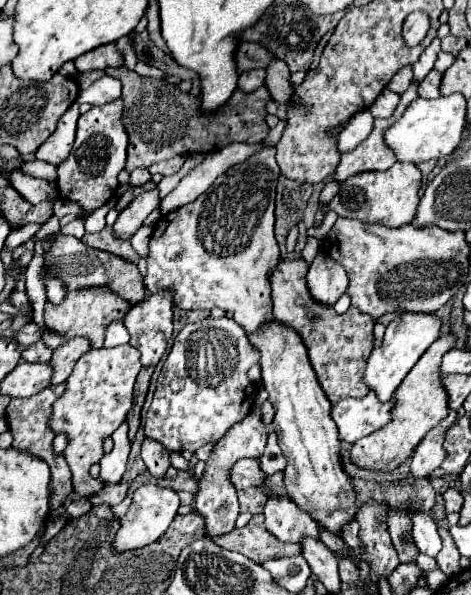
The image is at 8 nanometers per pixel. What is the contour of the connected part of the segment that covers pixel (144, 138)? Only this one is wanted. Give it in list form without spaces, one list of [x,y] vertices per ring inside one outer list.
[[[107,68],[105,74],[121,80],[123,84],[123,126],[129,134],[127,146],[127,172],[135,168],[149,168],[155,162],[169,160],[173,156],[209,154],[231,142],[261,142],[265,134],[265,104],[269,92],[265,86],[249,94],[235,90],[233,96],[215,112],[201,112],[201,98],[185,94],[163,78],[139,76],[129,68]]]

